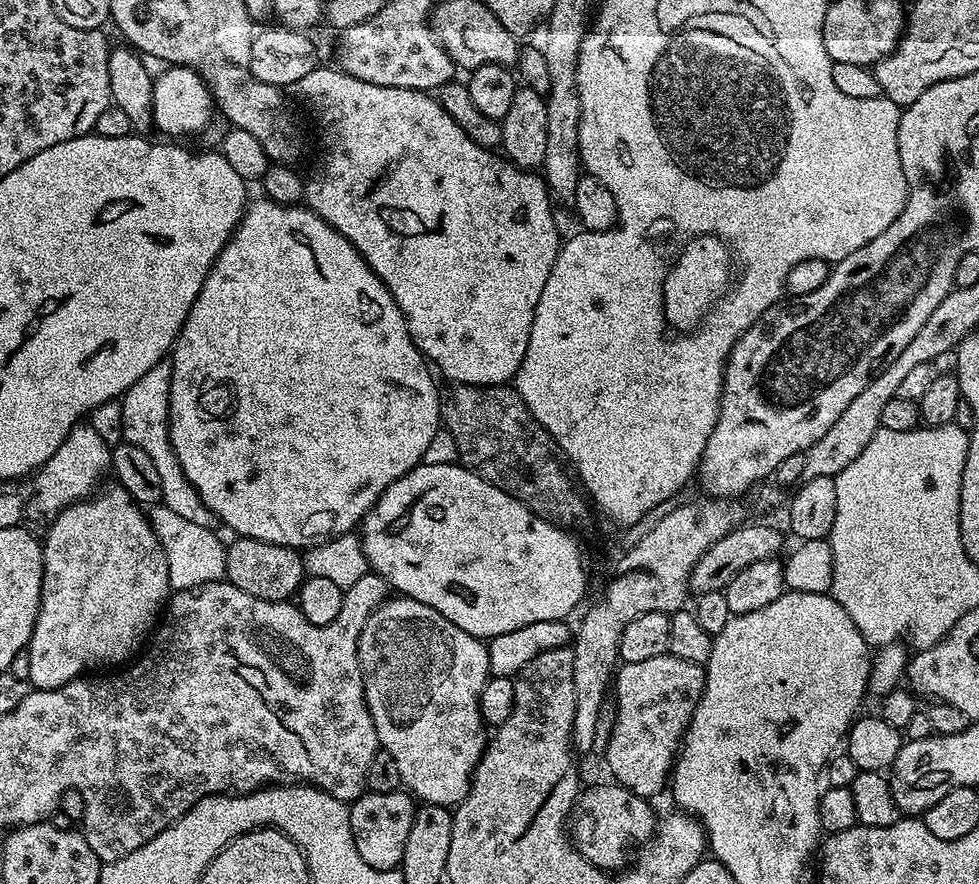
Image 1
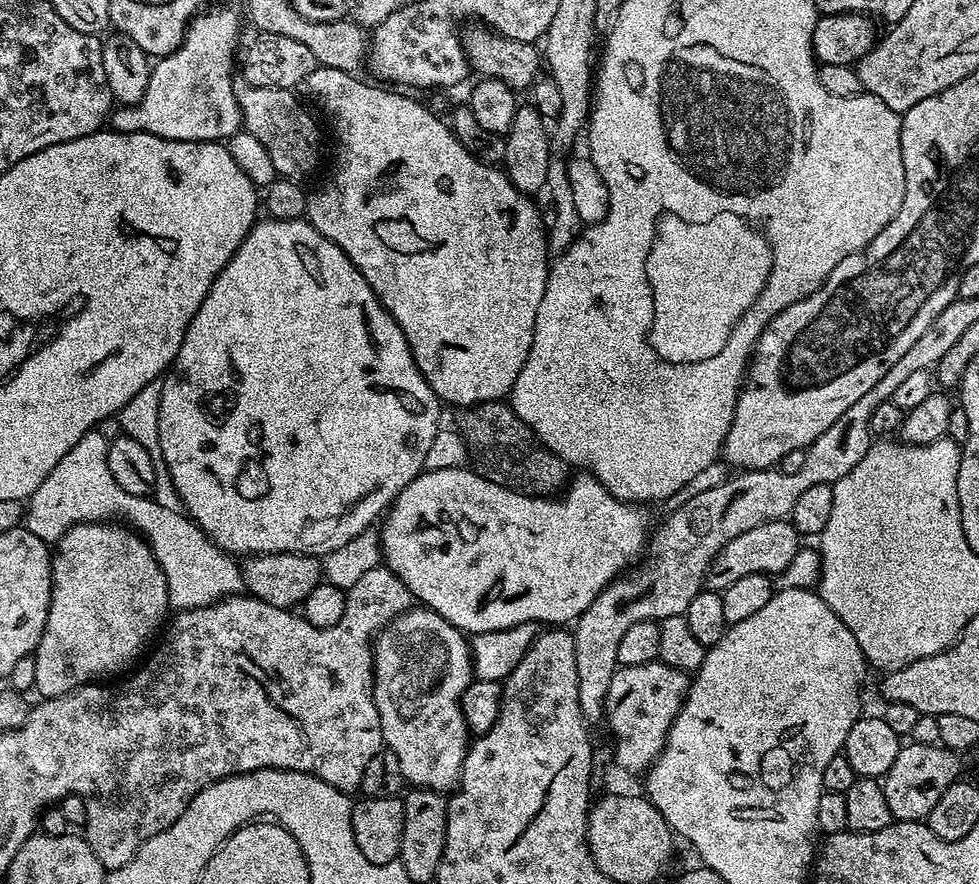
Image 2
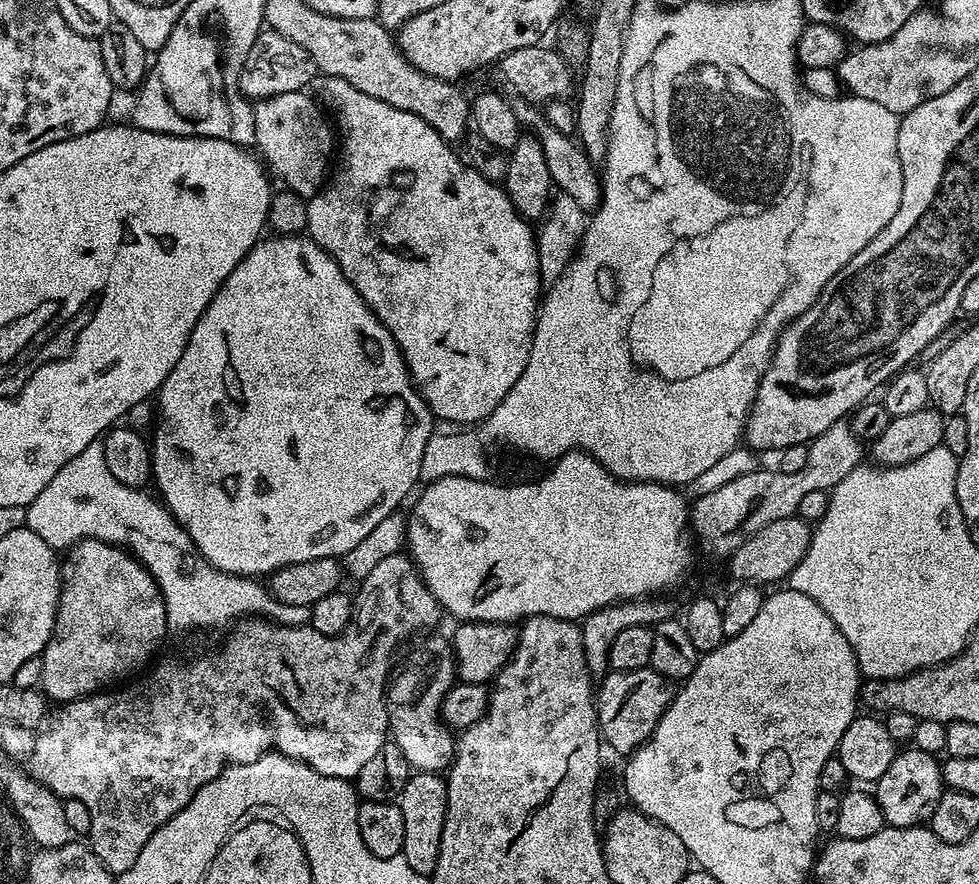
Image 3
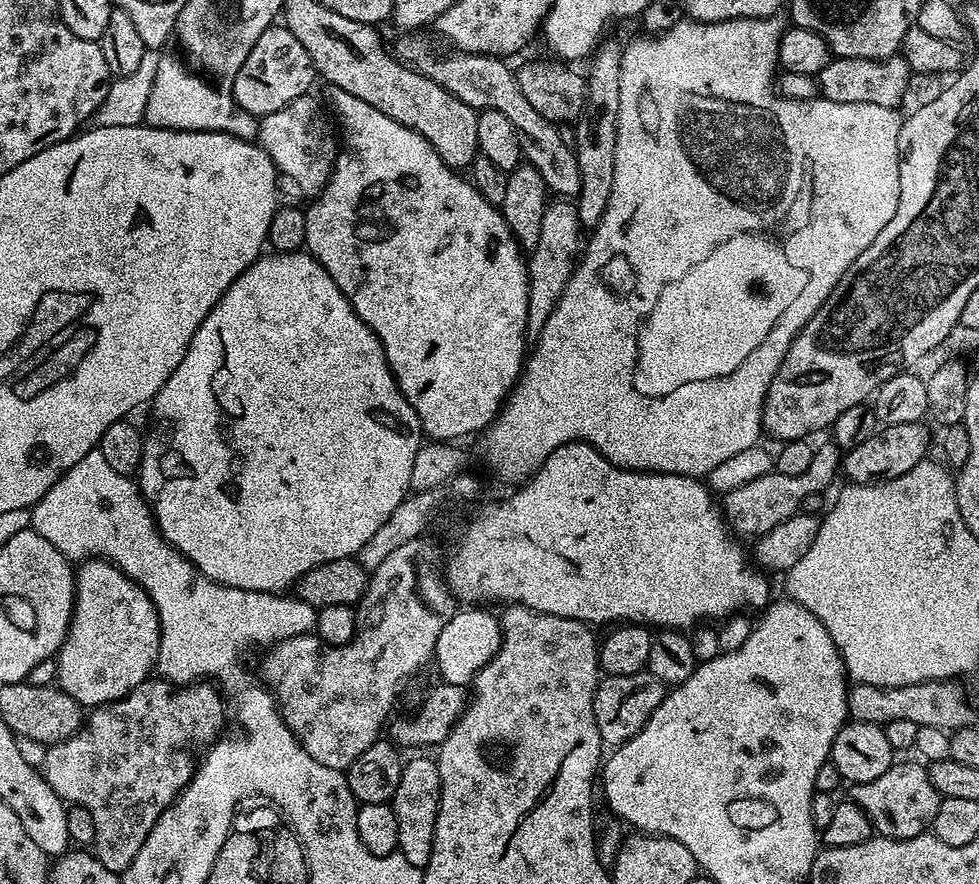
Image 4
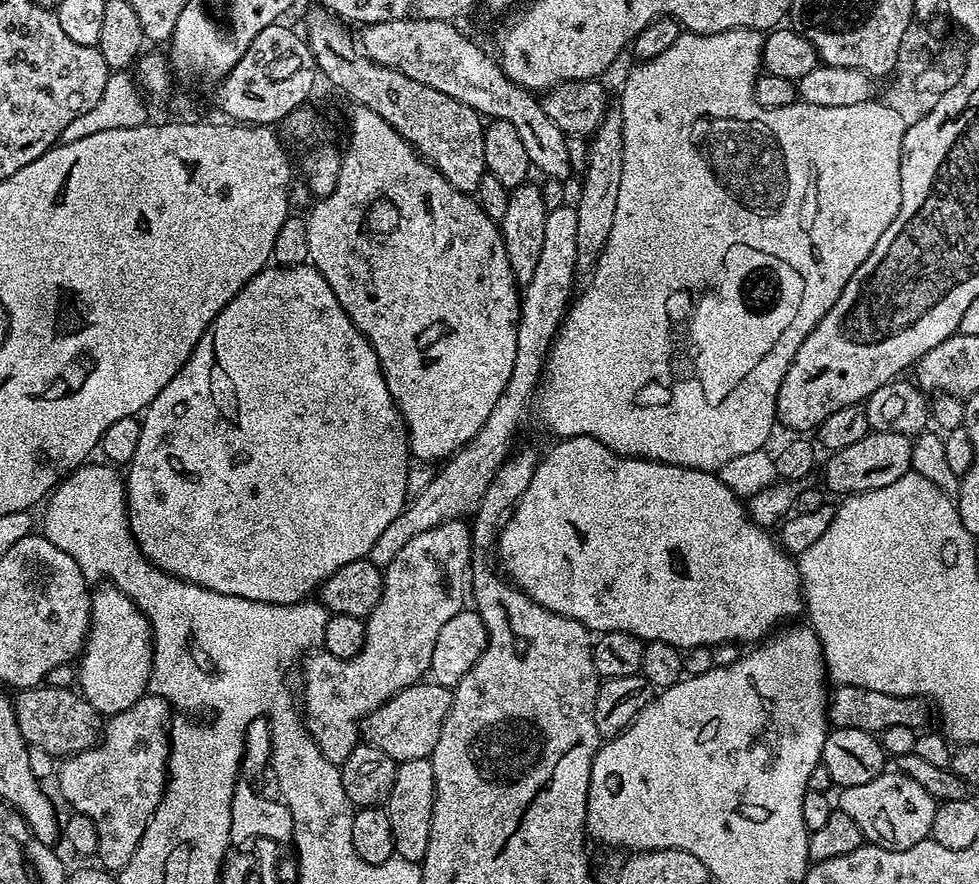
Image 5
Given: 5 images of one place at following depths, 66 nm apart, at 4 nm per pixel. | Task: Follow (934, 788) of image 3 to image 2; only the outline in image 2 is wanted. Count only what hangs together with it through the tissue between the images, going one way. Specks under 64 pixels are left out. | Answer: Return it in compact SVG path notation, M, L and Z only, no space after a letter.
M905 743L901 747L898 758L894 758L894 766L882 777L886 806L890 806L893 821L923 821L934 810L934 805L946 790L957 783L960 772L960 760L955 751L940 744L922 746L921 744Z

